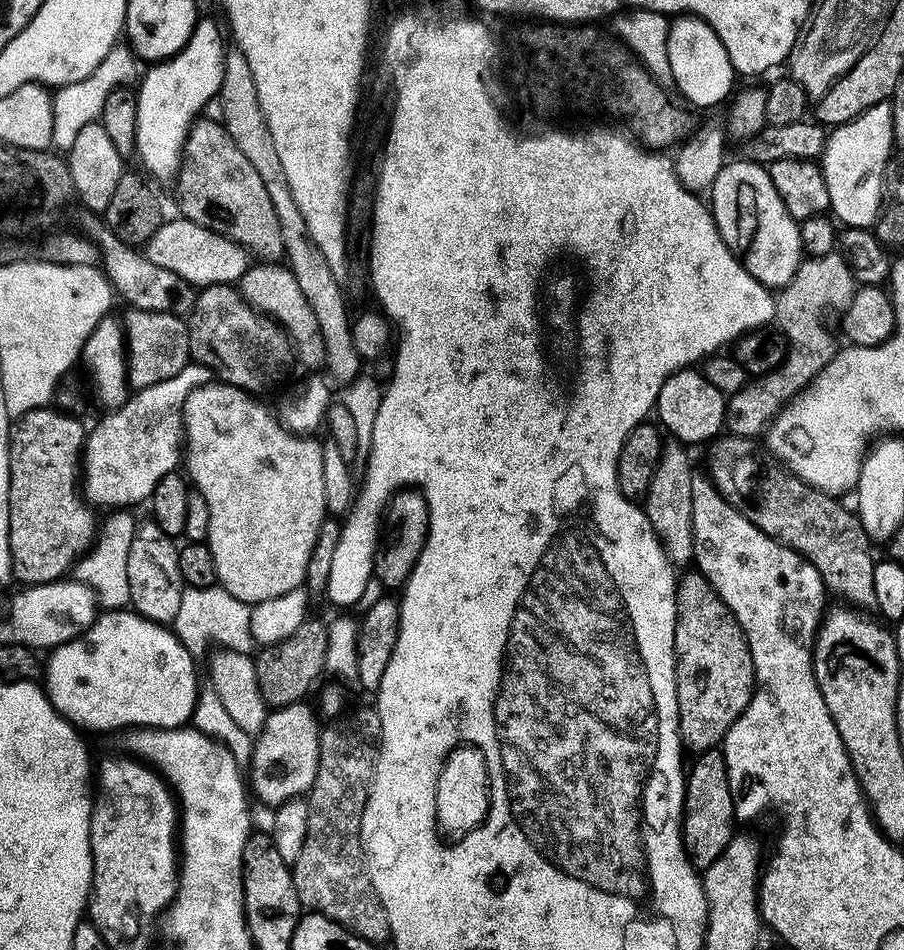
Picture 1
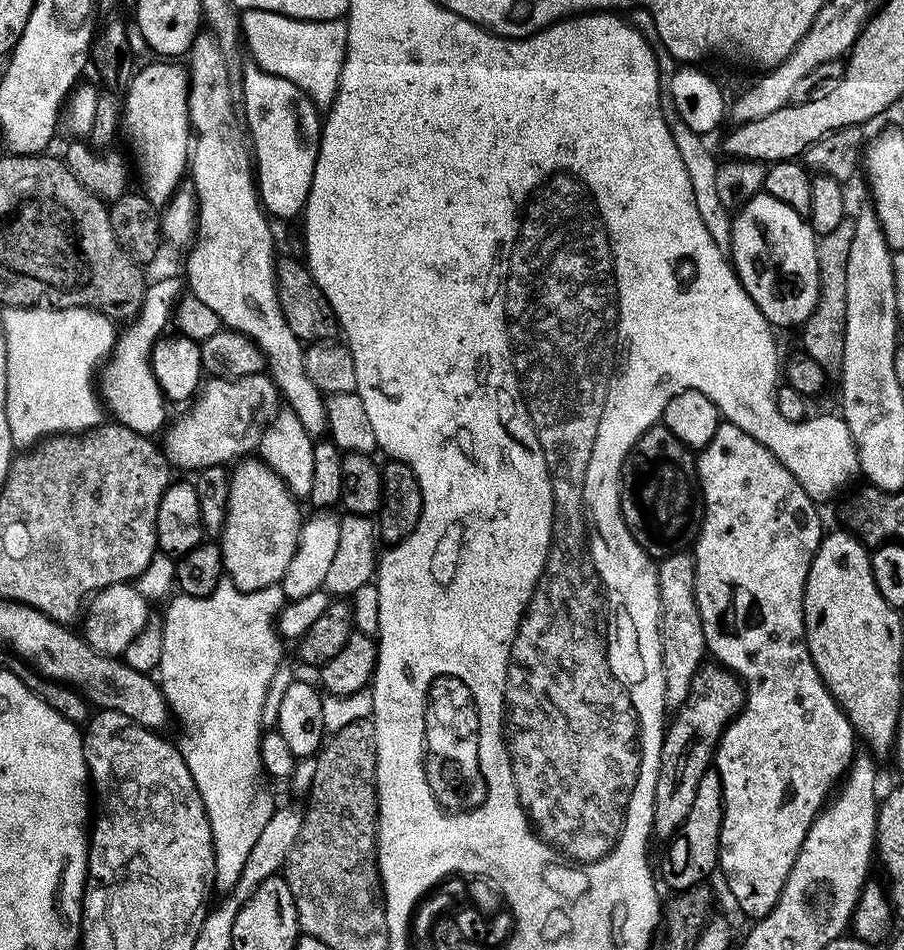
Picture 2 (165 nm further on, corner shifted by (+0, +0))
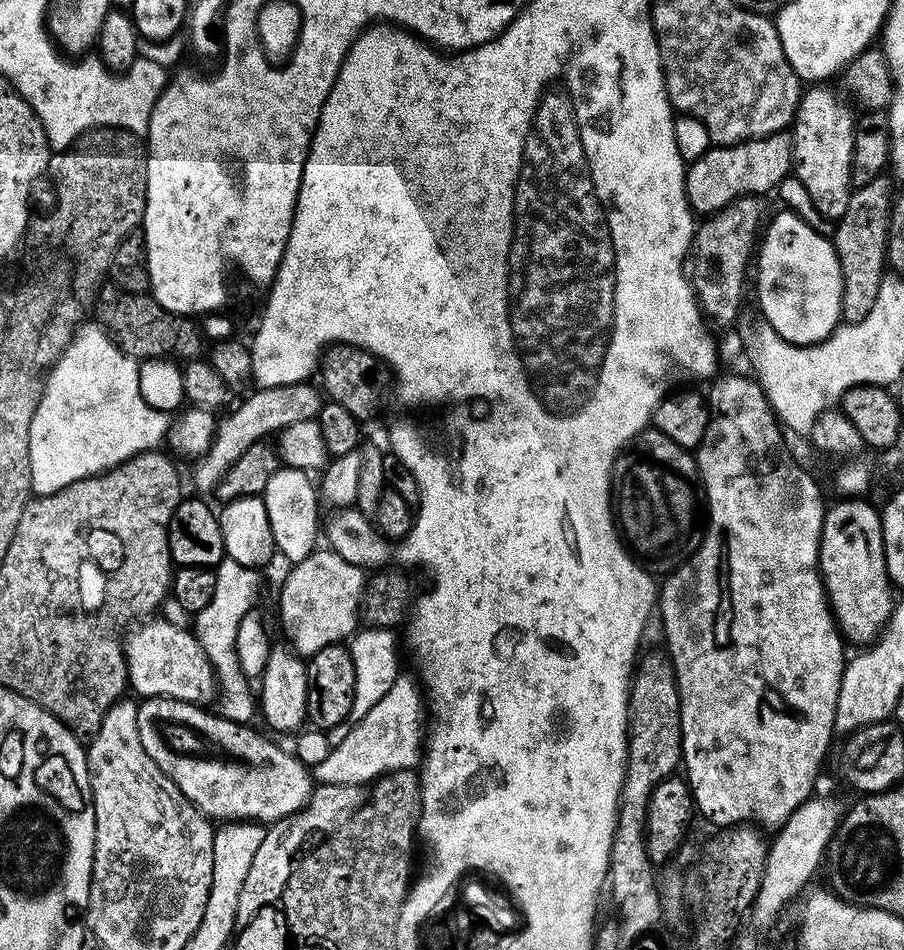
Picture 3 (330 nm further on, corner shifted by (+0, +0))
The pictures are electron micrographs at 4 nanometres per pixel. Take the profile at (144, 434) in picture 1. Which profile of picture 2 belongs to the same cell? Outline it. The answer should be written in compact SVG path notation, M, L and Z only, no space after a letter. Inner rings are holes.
M263 371L249 376L209 379L191 401L192 410L167 425L162 451L169 465L189 468L192 474L215 464L231 465L257 451L260 437L281 404L275 382Z

